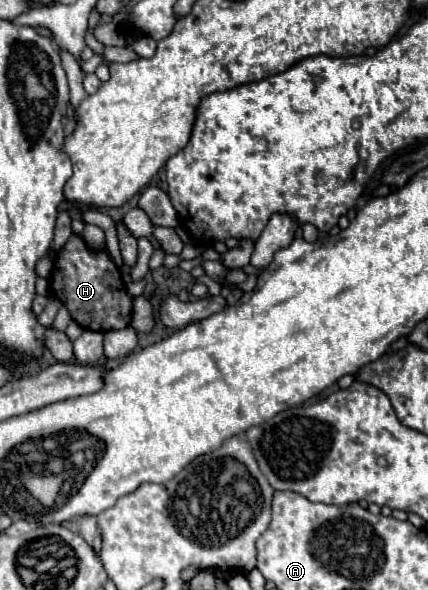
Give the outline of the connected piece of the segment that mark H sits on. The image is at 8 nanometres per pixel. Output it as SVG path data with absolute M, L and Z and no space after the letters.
M72 234L64 246L64 276L60 262L56 262L52 270L50 294L62 302L62 306L70 312L72 320L84 330L108 332L130 326L134 298L126 292L118 266L112 262L106 248L92 250L78 234Z

